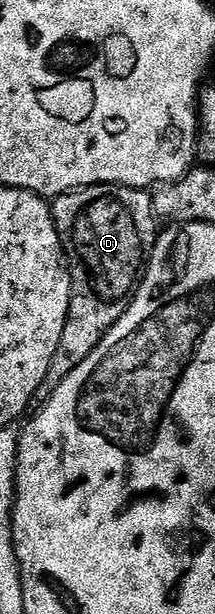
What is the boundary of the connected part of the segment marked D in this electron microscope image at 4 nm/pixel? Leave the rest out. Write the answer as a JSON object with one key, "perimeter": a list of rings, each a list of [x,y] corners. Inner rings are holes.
{"perimeter":[[[86,186],[84,190],[71,190],[68,194],[60,194],[52,199],[53,219],[61,242],[65,246],[65,256],[69,260],[69,271],[73,281],[71,304],[67,324],[63,328],[63,336],[59,336],[59,348],[51,360],[51,368],[37,389],[36,401],[48,403],[49,397],[99,348],[99,340],[107,336],[107,332],[127,312],[137,294],[137,288],[145,276],[145,267],[159,237],[159,222],[153,212],[153,194],[149,190],[136,190],[130,186]]]}

